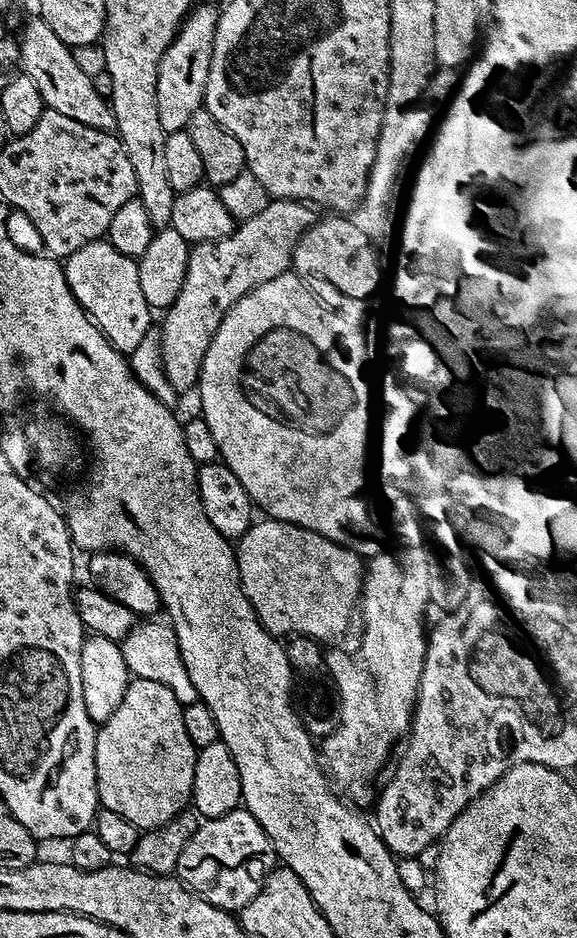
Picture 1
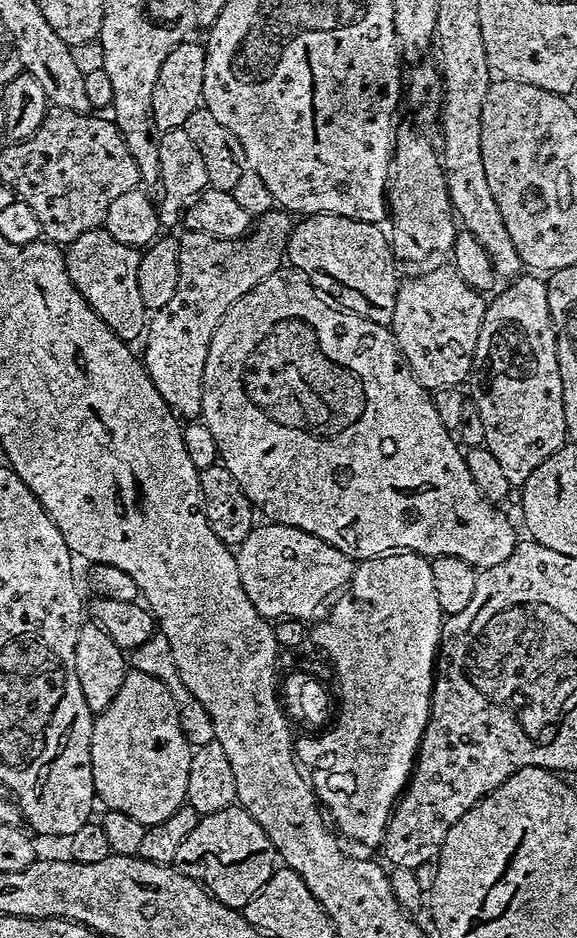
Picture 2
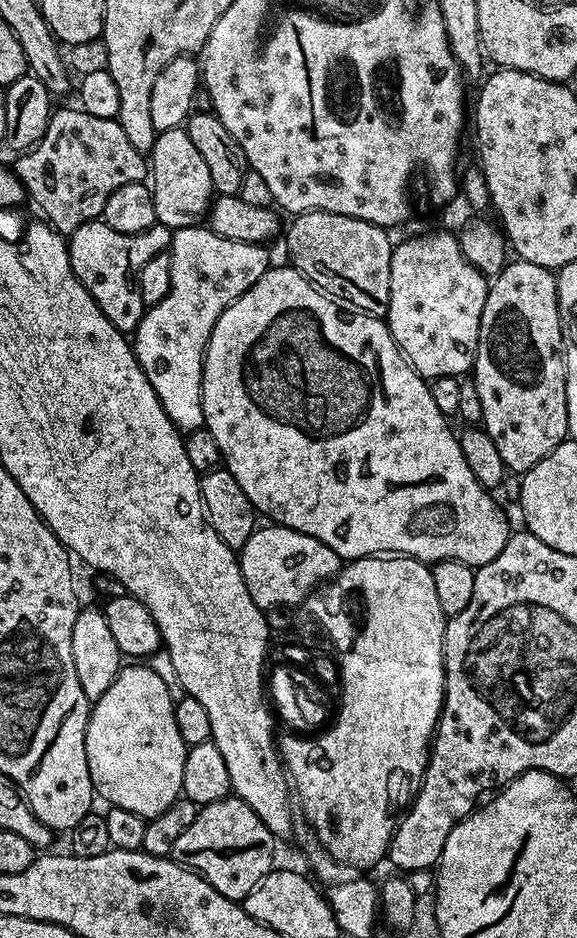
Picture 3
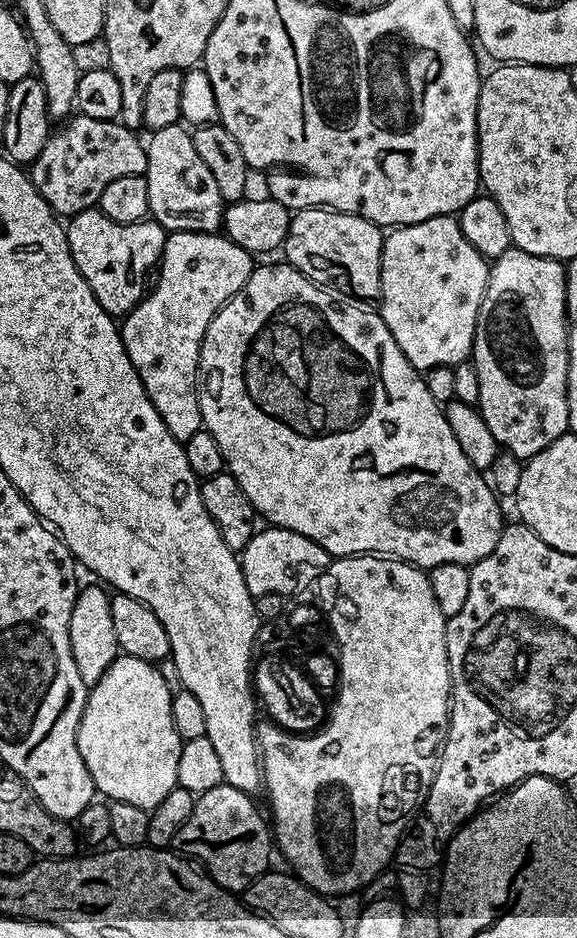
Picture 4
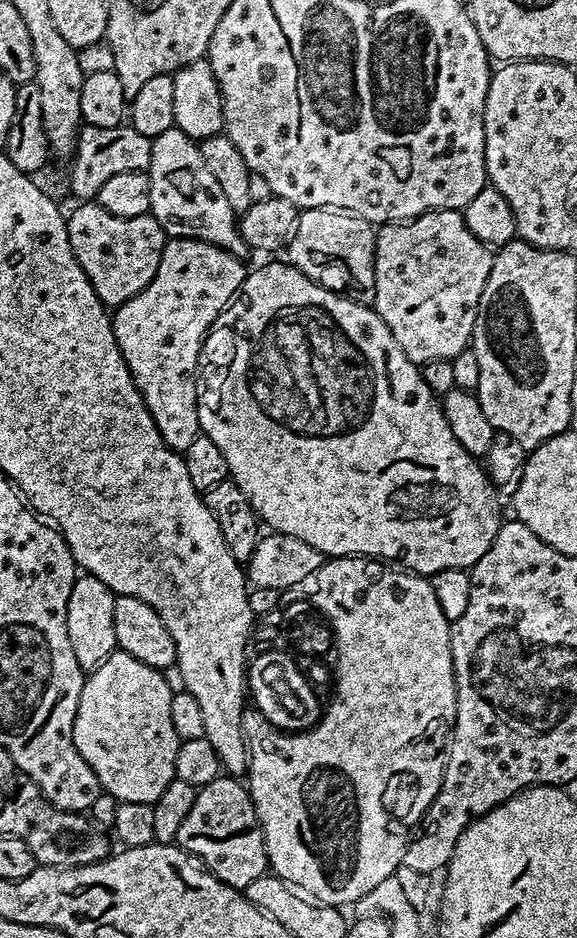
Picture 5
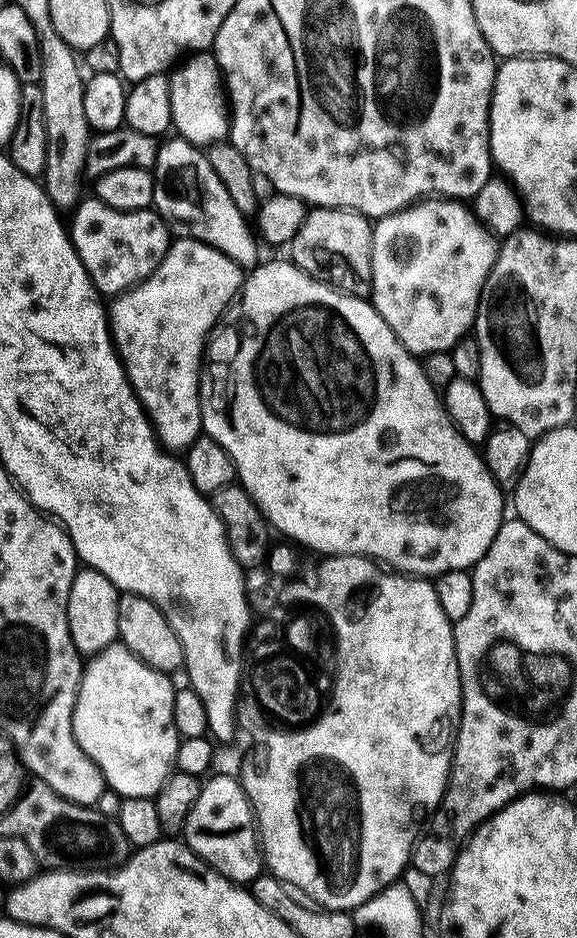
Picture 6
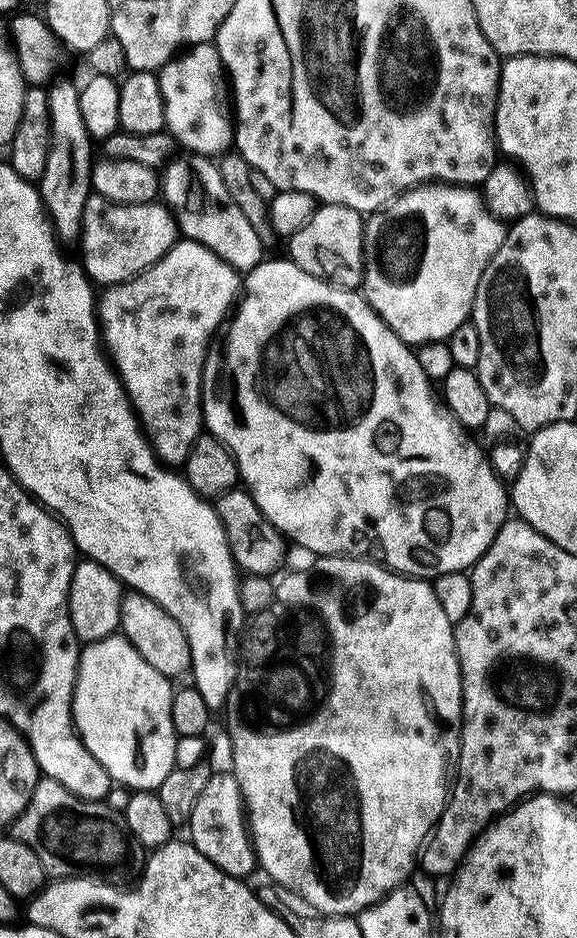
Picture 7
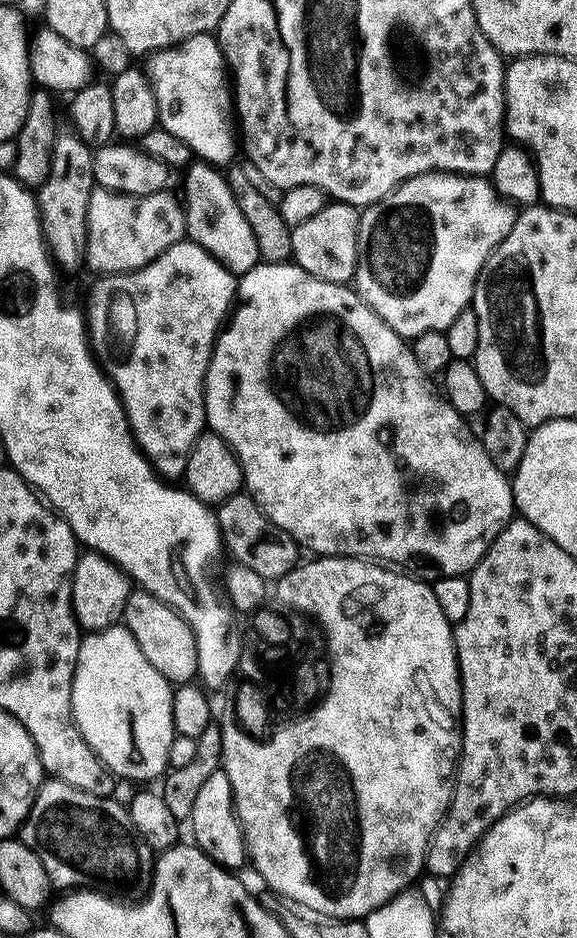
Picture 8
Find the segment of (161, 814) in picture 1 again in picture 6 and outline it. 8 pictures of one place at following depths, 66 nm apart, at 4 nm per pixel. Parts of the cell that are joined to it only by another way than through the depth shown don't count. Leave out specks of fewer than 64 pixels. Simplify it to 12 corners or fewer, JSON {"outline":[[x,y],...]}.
{"outline":[[117,642],[83,665],[78,746],[155,797],[181,737],[171,675]]}

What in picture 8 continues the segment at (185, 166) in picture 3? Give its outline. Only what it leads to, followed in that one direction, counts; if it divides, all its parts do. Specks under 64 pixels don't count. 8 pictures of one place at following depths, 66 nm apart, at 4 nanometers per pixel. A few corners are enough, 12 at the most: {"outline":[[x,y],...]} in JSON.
{"outline":[[183,173],[186,236],[229,272],[261,263],[227,179]]}

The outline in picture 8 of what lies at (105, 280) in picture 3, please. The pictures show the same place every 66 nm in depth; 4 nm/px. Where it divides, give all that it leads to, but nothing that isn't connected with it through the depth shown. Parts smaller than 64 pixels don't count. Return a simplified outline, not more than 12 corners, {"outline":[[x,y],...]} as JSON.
{"outline":[[93,187],[86,264],[133,272],[185,239],[172,190]]}

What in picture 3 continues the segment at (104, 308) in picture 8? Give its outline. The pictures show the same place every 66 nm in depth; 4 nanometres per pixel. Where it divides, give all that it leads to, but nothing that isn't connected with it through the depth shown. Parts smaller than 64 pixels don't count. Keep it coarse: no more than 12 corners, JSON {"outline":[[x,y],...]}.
{"outline":[[172,233],[172,289],[130,343],[162,410],[204,427],[204,349],[264,244]]}

